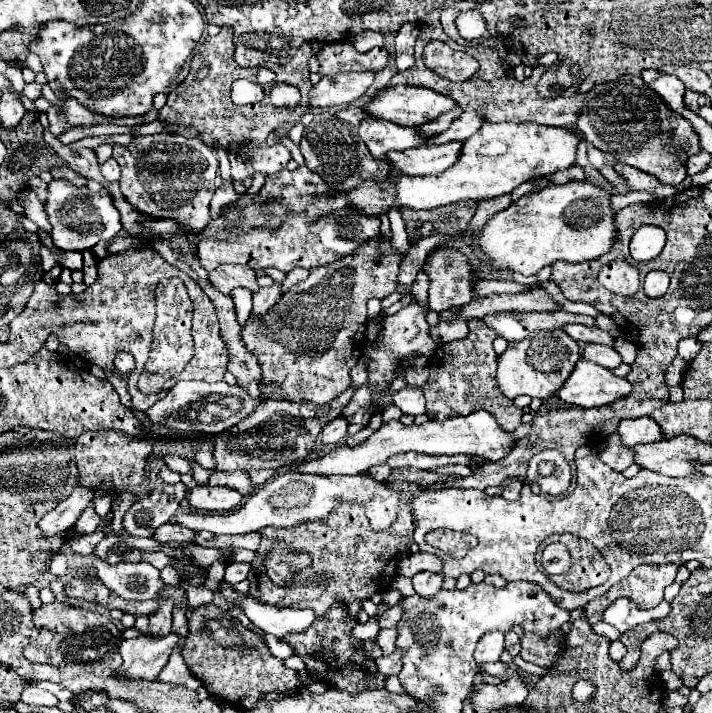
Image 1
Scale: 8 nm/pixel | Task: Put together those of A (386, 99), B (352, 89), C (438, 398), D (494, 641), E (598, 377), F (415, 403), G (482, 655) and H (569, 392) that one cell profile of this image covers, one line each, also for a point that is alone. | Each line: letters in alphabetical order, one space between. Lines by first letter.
A
B
C
D G
E H
F

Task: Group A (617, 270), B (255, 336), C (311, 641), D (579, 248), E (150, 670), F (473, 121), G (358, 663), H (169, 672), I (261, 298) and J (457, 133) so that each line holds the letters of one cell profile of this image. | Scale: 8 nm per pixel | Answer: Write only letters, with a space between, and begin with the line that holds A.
A
B
C G
D
E
F J
H
I

